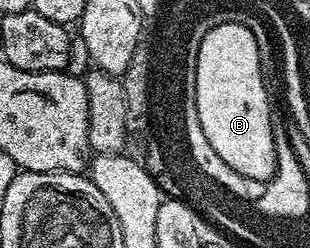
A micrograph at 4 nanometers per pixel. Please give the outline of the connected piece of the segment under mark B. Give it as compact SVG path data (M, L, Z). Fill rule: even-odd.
M230 23L215 26L203 38L197 60L197 113L199 126L203 126L203 134L207 134L207 142L211 142L215 154L219 154L231 170L239 170L239 174L247 174L247 178L266 182L277 175L277 155L271 134L271 102L263 86L259 49L253 33L246 26Z

